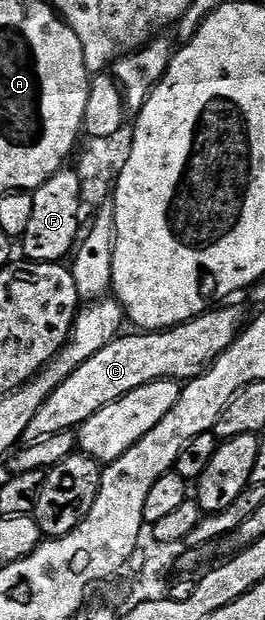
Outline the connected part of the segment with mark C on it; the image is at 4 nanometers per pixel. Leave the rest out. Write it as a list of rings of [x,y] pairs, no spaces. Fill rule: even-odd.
[[[218,306],[188,320],[174,328],[166,328],[164,332],[138,331],[137,336],[118,335],[99,354],[91,354],[83,366],[79,366],[39,406],[35,418],[31,418],[27,430],[23,430],[21,444],[35,446],[35,442],[43,442],[60,432],[71,432],[80,428],[91,414],[99,414],[103,406],[111,406],[111,402],[119,402],[131,390],[139,390],[139,386],[147,386],[160,380],[176,380],[188,382],[199,378],[235,342],[235,338],[243,331],[241,312],[237,308]]]

